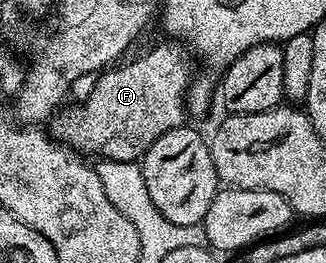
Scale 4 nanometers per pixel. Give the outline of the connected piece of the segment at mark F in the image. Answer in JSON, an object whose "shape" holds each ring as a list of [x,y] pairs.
{"shape":[[[168,44],[172,45],[158,45],[149,53],[142,54],[137,61],[130,62],[129,65],[120,63],[103,70],[91,82],[93,83],[92,90],[81,105],[70,106],[69,104],[51,118],[50,125],[53,125],[53,129],[50,129],[51,136],[60,144],[67,145],[68,148],[81,155],[93,153],[93,158],[105,161],[139,162],[146,150],[159,137],[166,135],[166,131],[181,128],[185,124],[188,87],[194,80],[192,65],[188,62],[190,53],[183,44]]]}

